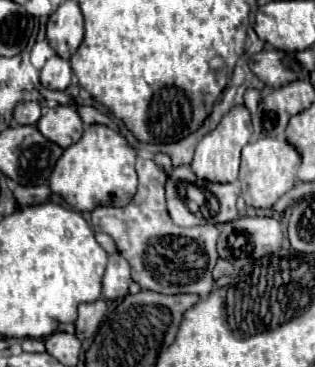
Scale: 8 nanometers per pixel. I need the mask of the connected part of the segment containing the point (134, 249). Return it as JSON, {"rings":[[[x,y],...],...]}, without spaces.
{"rings":[[[147,155],[137,157],[139,189],[127,207],[95,207],[91,213],[93,231],[109,233],[119,253],[131,265],[131,277],[141,285],[141,289],[151,289],[165,295],[175,293],[195,293],[205,299],[213,289],[211,271],[219,259],[217,239],[219,229],[215,225],[201,227],[177,227],[169,219],[165,201],[165,181],[167,173],[153,163]]]}

